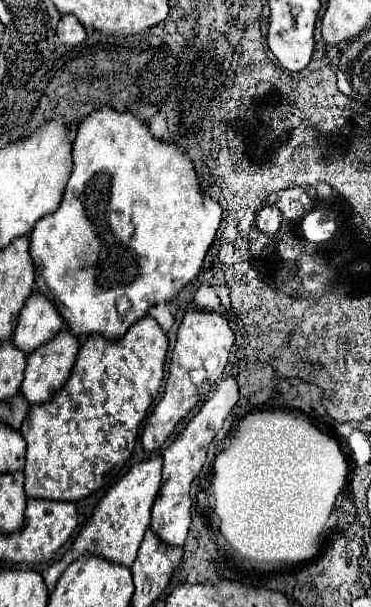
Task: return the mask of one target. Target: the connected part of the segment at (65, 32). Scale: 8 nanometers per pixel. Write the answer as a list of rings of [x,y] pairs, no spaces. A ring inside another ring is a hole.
[[[63,16],[57,26],[57,38],[59,38],[59,44],[79,46],[85,40],[85,28],[75,16]]]

